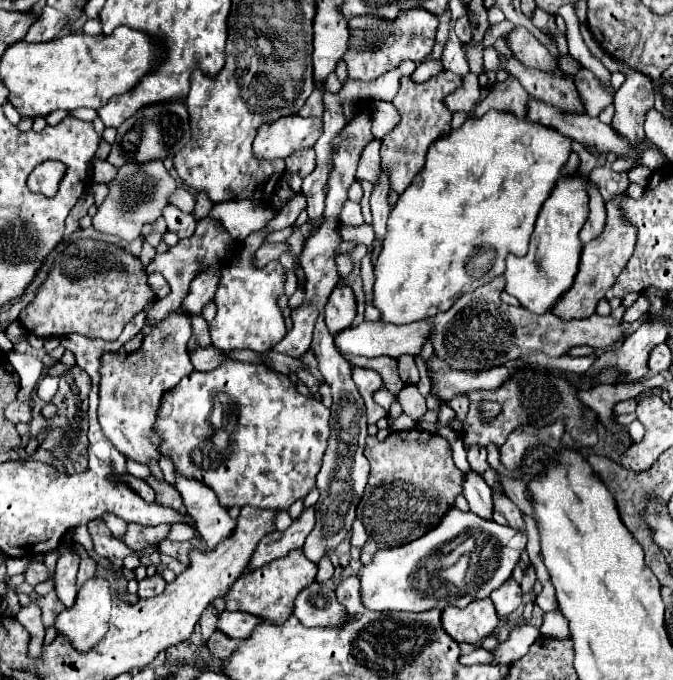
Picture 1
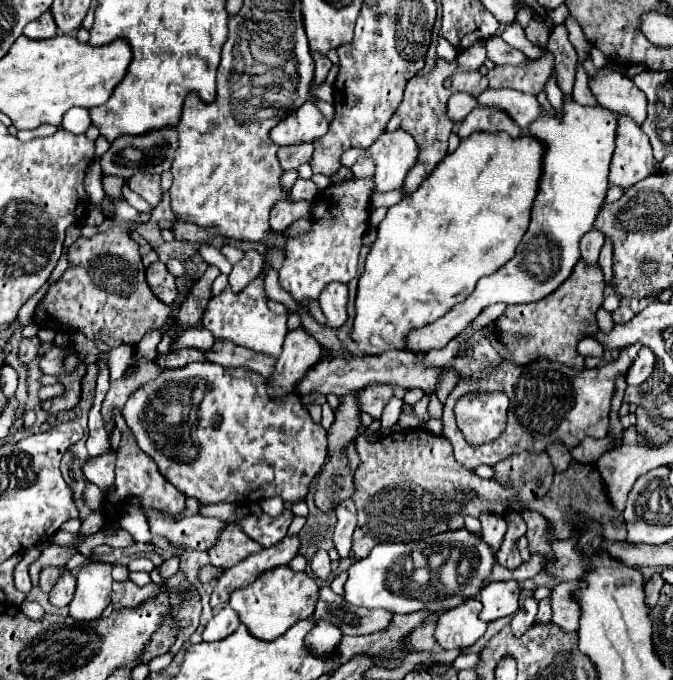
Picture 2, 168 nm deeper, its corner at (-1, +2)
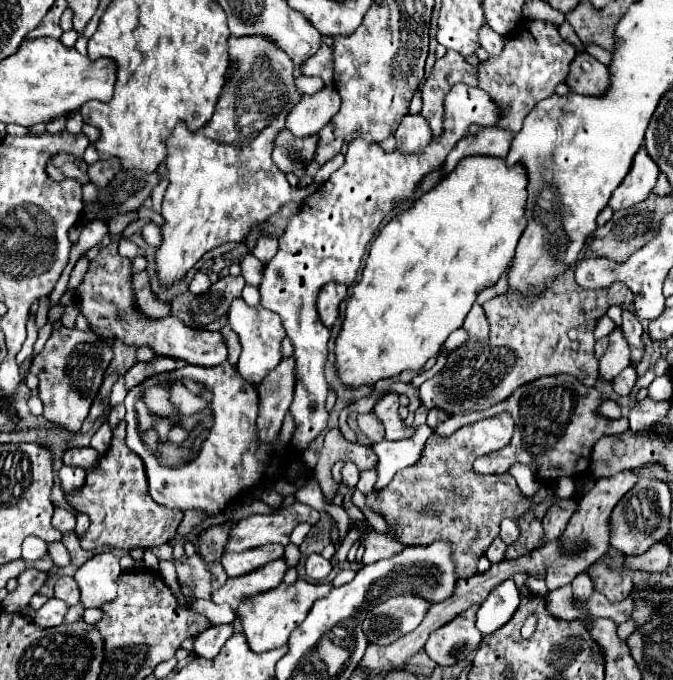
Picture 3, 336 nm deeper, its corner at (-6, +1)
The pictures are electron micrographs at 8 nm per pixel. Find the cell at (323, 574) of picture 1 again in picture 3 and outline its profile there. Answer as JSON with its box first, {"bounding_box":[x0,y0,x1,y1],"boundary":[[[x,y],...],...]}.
{"bounding_box":[306,554,332,580],"boundary":[[[310,554],[306,558],[306,574],[314,580],[326,580],[332,570],[332,564],[324,560],[320,554]]]}

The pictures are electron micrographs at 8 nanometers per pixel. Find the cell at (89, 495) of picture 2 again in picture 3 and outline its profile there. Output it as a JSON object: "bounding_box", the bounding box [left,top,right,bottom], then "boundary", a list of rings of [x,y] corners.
{"bounding_box":[58,466,86,492],"boundary":[[[62,466],[58,470],[58,478],[60,478],[60,484],[66,492],[74,490],[74,488],[80,488],[86,480],[86,470],[84,468],[74,468],[74,466]]]}

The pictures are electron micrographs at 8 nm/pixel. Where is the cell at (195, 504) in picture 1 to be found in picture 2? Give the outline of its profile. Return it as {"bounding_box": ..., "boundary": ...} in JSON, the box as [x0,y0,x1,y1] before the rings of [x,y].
{"bounding_box":[207,523,261,569],"boundary":[[[227,523],[219,533],[217,543],[207,553],[209,553],[211,565],[229,569],[235,563],[239,563],[243,557],[257,551],[261,551],[261,547],[255,541],[251,541],[237,523],[235,525]]]}

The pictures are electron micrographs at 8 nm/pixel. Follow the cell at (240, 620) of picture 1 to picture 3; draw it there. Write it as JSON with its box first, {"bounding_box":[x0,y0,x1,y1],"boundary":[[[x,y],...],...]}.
{"bounding_box":[192,624,232,658],"boundary":[[[226,624],[210,626],[208,630],[204,630],[196,636],[192,650],[194,650],[194,654],[198,654],[202,658],[214,658],[230,636],[232,636],[232,626],[226,626]]]}

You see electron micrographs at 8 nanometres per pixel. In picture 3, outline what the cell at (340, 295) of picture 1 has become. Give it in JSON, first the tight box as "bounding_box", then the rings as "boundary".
{"bounding_box":[316,282,346,328],"boundary":[[[328,282],[318,292],[316,308],[318,308],[318,316],[320,316],[320,320],[324,322],[326,328],[330,328],[336,322],[338,306],[340,306],[340,302],[344,298],[346,298],[346,286],[344,284],[336,284],[336,282]]]}

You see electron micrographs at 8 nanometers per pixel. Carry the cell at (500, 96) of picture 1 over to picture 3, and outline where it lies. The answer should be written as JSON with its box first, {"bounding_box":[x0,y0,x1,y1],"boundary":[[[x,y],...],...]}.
{"bounding_box":[442,126,514,176],"boundary":[[[496,126],[492,128],[482,128],[476,136],[468,136],[462,138],[452,152],[446,156],[444,162],[444,172],[442,176],[446,176],[448,172],[452,172],[456,168],[456,164],[466,158],[466,156],[496,156],[496,158],[506,158],[510,144],[512,144],[514,134],[508,134],[508,130],[500,130]]]}

